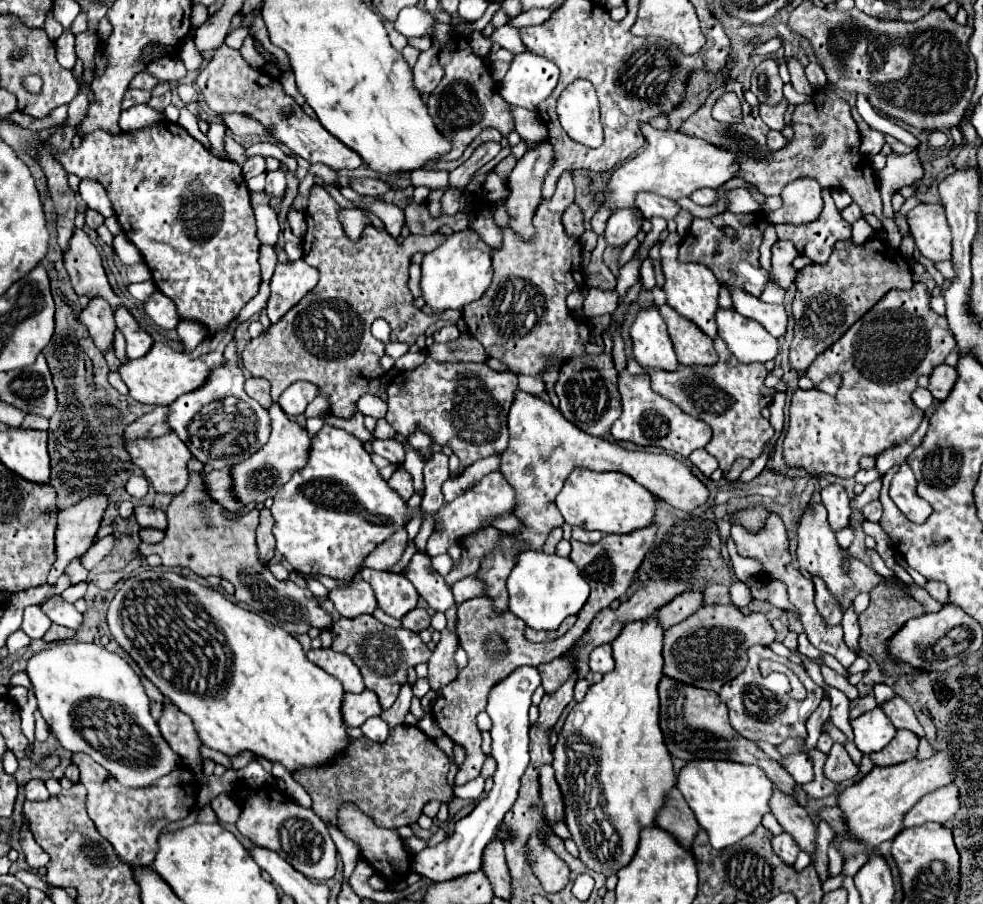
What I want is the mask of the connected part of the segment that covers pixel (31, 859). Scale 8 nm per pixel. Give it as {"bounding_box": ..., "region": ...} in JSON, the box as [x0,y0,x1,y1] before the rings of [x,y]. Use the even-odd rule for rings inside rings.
{"bounding_box":[20,822,49,870],"region":[[[27,822],[23,823],[20,829],[20,836],[21,849],[23,850],[25,858],[27,858],[27,864],[29,864],[33,870],[37,870],[37,868],[41,868],[41,866],[47,866],[49,856],[47,856],[47,852],[43,852],[43,848],[35,842]]]}

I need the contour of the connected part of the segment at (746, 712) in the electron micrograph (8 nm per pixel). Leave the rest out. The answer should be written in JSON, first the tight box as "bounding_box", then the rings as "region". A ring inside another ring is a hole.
{"bounding_box":[719,646,823,746],"region":[[[753,646],[749,648],[749,664],[745,668],[745,672],[741,676],[737,676],[735,680],[731,680],[729,684],[725,684],[719,692],[721,700],[727,704],[729,708],[729,720],[731,726],[747,740],[755,740],[755,742],[769,742],[773,746],[779,746],[781,742],[785,742],[787,738],[807,738],[807,730],[805,730],[805,722],[809,720],[809,716],[817,710],[819,702],[823,700],[823,688],[819,684],[815,684],[809,674],[805,672],[803,666],[791,664],[787,658],[779,658],[777,654],[773,654],[769,648],[765,646]],[[769,658],[769,660],[779,660],[781,664],[793,668],[793,672],[797,676],[803,676],[803,684],[807,688],[807,698],[805,700],[791,700],[789,696],[775,696],[771,690],[767,690],[763,686],[763,676],[759,674],[759,660]]]}

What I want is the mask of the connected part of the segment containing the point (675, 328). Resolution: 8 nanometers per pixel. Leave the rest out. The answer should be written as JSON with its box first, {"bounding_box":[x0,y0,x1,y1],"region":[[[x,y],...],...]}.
{"bounding_box":[659,304,717,366],"region":[[[667,304],[659,308],[669,336],[673,340],[677,358],[683,366],[713,366],[717,364],[717,352],[713,348],[713,340],[705,336],[691,320],[685,320]]]}

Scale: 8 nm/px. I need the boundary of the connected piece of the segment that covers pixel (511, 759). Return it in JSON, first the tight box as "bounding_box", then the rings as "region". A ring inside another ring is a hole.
{"bounding_box":[413,666,541,882],"region":[[[523,666],[513,670],[511,676],[507,676],[503,682],[499,682],[489,696],[487,714],[493,720],[491,738],[493,738],[493,752],[491,756],[497,760],[497,772],[493,776],[495,786],[491,792],[473,808],[471,814],[461,818],[455,824],[455,834],[445,838],[441,844],[421,850],[413,856],[413,870],[433,882],[445,882],[459,878],[463,874],[477,872],[481,868],[483,850],[485,846],[495,838],[497,828],[503,824],[503,816],[517,800],[519,790],[519,778],[523,776],[527,764],[529,764],[529,706],[531,706],[531,694],[541,684],[541,676],[537,668]]]}

